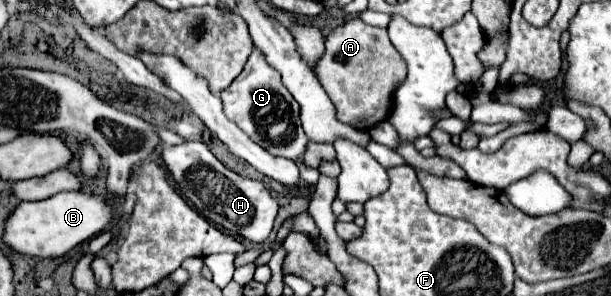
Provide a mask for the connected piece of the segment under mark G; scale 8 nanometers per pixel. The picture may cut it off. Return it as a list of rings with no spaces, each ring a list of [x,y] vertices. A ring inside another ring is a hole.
[[[258,49],[252,51],[244,71],[234,79],[234,83],[222,91],[222,103],[226,117],[242,127],[242,131],[246,131],[256,143],[266,147],[266,151],[288,159],[296,159],[306,151],[308,141],[298,117],[300,107],[282,85],[280,73],[266,63]]]

